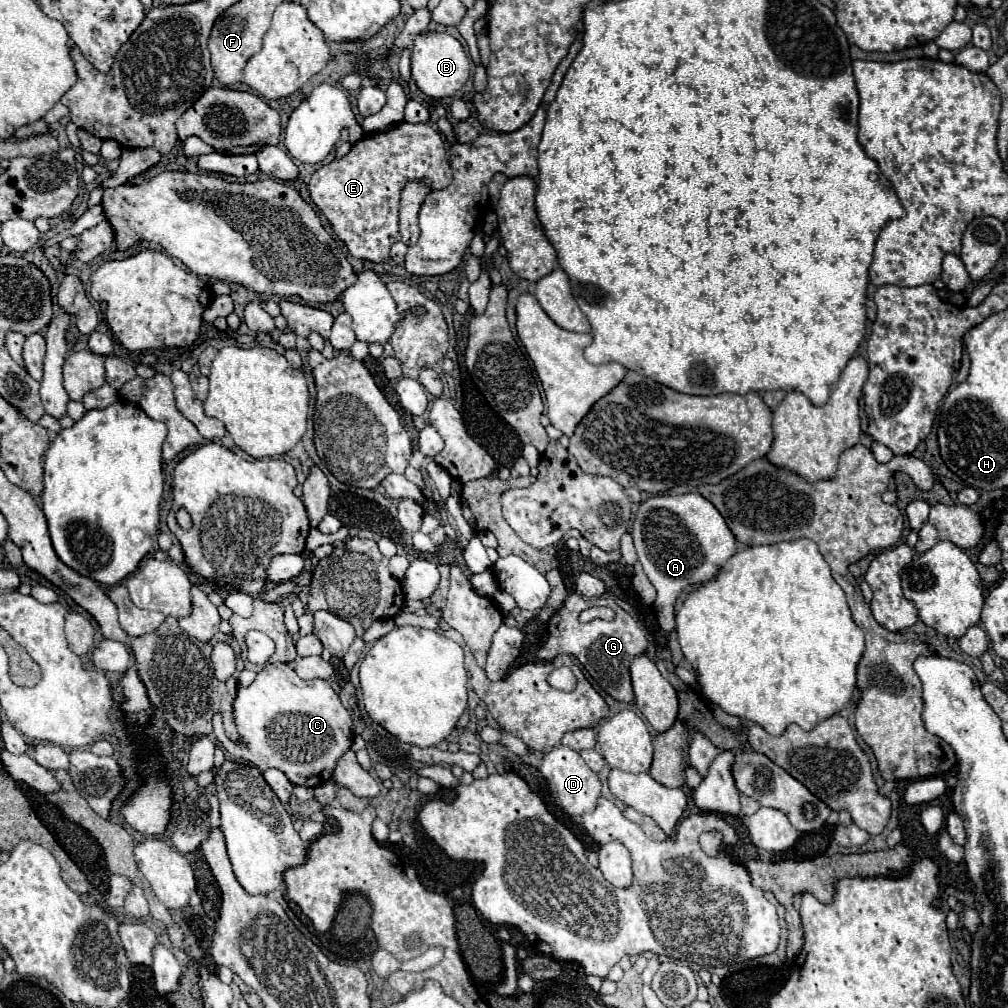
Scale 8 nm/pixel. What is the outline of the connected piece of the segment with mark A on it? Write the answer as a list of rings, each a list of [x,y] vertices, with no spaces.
[[[683,494],[683,496],[653,496],[645,502],[641,502],[637,518],[633,522],[633,544],[639,556],[639,562],[649,578],[649,582],[655,586],[657,590],[657,600],[653,602],[655,614],[657,614],[657,622],[659,626],[669,634],[675,628],[673,622],[673,606],[675,600],[681,596],[681,592],[687,586],[695,586],[695,584],[705,584],[713,578],[717,578],[717,570],[721,570],[721,566],[735,554],[735,536],[729,530],[729,526],[725,524],[723,516],[719,514],[719,510],[701,494]]]

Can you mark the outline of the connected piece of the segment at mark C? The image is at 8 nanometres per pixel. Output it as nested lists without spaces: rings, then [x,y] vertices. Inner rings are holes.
[[[267,664],[251,686],[239,688],[235,702],[233,702],[233,720],[239,732],[239,740],[229,740],[221,716],[213,716],[213,734],[223,744],[223,748],[241,762],[249,762],[257,766],[261,772],[269,768],[281,770],[293,784],[301,786],[321,786],[331,780],[331,774],[335,770],[337,758],[345,754],[345,750],[351,748],[353,742],[353,728],[351,728],[351,716],[341,704],[335,690],[327,684],[327,680],[301,680],[295,670],[289,664]]]

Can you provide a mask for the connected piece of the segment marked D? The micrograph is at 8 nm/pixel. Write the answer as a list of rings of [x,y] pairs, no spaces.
[[[557,746],[543,756],[539,772],[547,780],[557,806],[563,812],[567,812],[569,816],[581,816],[581,814],[591,812],[595,808],[597,798],[601,794],[601,782],[597,778],[597,774],[589,766],[585,766],[585,760],[579,756],[579,752],[575,752],[567,746]]]

